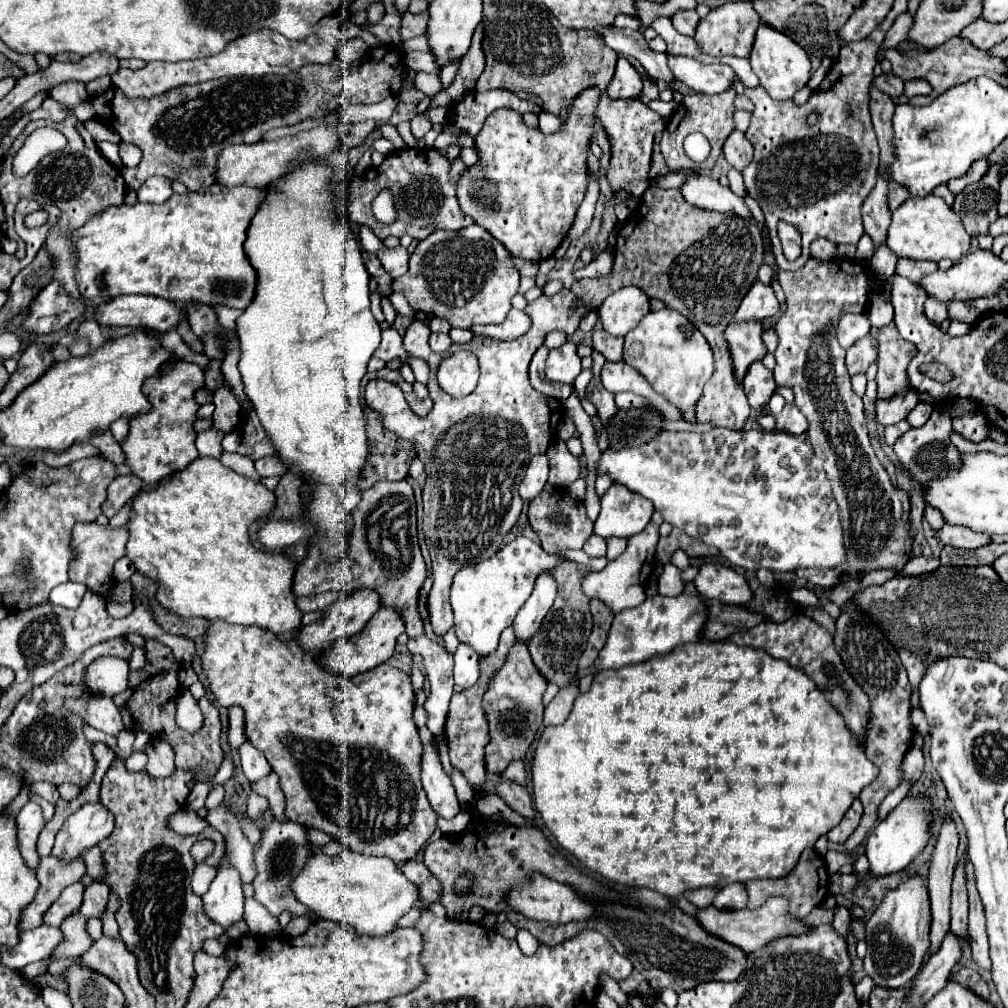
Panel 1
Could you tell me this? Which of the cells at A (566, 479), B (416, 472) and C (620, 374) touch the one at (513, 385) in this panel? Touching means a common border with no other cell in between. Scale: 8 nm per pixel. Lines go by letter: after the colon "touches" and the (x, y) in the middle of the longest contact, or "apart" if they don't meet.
A: touches (548, 445)
B: touches (424, 470)
C: apart

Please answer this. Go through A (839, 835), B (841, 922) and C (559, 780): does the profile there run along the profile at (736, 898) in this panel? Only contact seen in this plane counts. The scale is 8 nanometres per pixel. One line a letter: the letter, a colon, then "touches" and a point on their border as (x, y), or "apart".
A: apart
B: apart
C: touches (732, 883)

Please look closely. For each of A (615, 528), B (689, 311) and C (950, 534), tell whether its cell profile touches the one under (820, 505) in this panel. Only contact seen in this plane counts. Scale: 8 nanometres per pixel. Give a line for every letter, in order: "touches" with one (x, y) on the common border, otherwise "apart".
A: touches (637, 493)
B: touches (728, 428)
C: apart

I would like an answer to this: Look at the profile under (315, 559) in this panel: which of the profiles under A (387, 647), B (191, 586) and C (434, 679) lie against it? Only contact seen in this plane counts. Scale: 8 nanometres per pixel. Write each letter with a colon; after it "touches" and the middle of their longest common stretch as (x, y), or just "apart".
A: touches (401, 613)
B: touches (292, 581)
C: touches (417, 636)

